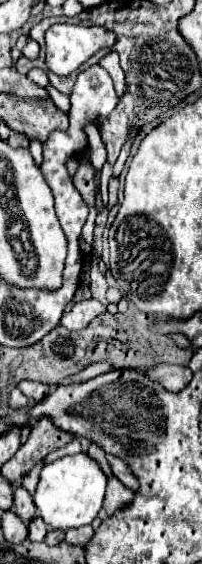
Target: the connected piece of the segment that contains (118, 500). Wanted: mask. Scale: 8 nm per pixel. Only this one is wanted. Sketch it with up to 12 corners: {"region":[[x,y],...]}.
{"region":[[108,476],[100,518],[110,518],[136,496],[116,476]]}

